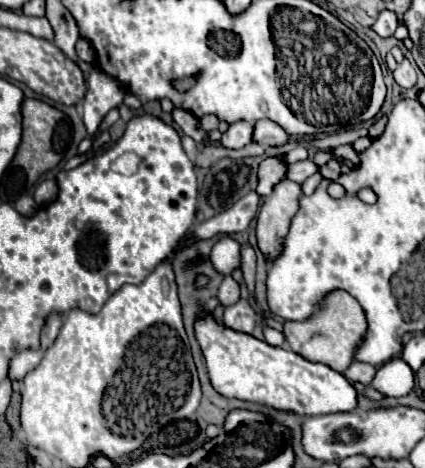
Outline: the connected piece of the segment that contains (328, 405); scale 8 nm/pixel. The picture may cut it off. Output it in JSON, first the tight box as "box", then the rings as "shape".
{"box":[195,316,357,416],"shape":[[[201,316],[195,322],[195,334],[207,362],[211,384],[227,398],[239,398],[299,416],[353,412],[357,408],[355,386],[325,364],[305,360],[293,350],[269,346],[249,334],[229,330],[217,324],[213,316]]]}

